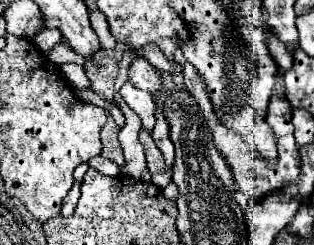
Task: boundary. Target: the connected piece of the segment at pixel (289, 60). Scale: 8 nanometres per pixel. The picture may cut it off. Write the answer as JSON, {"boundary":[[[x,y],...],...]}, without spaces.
{"boundary":[[[267,33],[267,45],[269,45],[269,51],[275,59],[275,63],[281,67],[281,71],[289,71],[289,67],[293,65],[293,57],[289,51],[285,51],[281,47],[281,43],[277,43],[277,39],[273,39],[271,33]]]}

